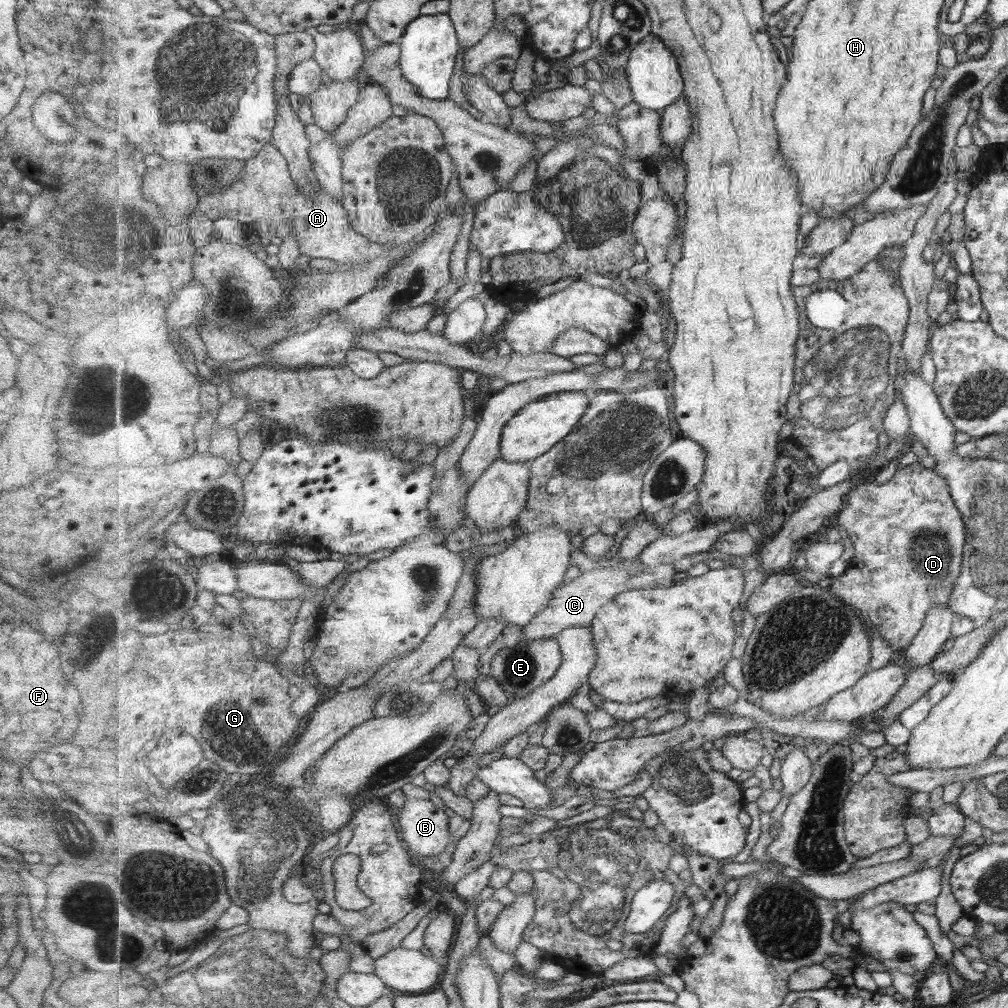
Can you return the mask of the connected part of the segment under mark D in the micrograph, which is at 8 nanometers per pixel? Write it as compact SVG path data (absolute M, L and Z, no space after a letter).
M913 463L901 468L888 482L859 483L846 495L845 505L837 518L838 524L846 529L855 554L847 562L846 571L832 580L829 586L831 593L859 610L867 626L875 624L881 638L887 640L894 651L905 653L926 624L931 607L950 604L955 581L962 575L968 532L963 513L950 494L948 481L932 468Z

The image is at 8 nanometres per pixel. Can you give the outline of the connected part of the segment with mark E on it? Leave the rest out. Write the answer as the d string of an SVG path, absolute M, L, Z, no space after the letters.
M523 637L516 645L503 647L496 652L491 661L490 674L513 699L518 699L551 680L559 672L561 663L563 654L557 638L531 641Z

